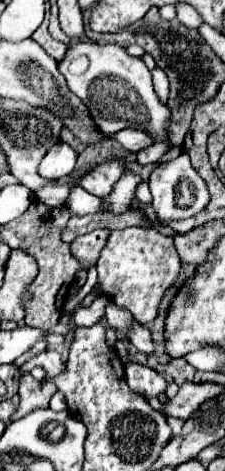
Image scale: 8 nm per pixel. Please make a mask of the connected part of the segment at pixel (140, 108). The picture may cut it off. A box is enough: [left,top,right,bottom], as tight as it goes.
[58,42,170,164]

